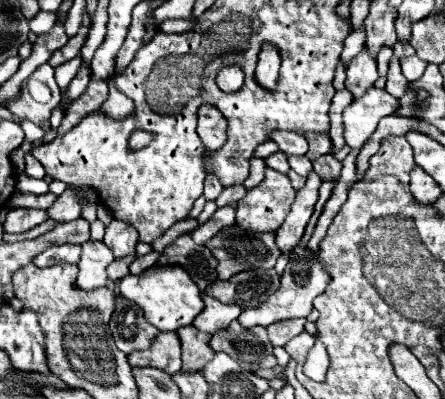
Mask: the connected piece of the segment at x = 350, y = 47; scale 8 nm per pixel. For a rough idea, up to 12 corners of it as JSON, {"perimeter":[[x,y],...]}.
{"perimeter":[[364,26],[354,28],[344,40],[342,60],[350,58],[364,46]]}

